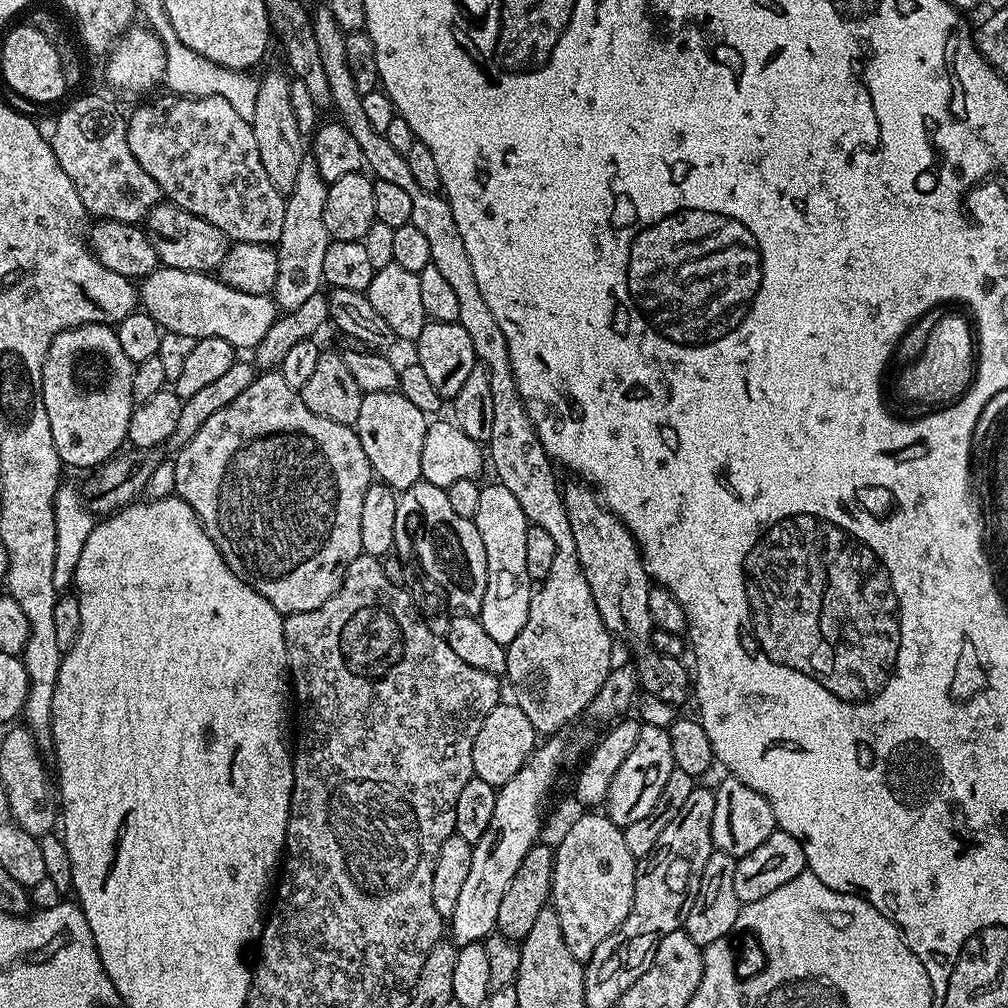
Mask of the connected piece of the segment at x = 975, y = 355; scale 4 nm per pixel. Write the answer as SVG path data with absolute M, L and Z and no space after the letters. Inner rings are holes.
M932 296L932 304L920 304L920 312L900 328L904 336L896 336L892 340L892 348L888 348L888 356L884 356L884 364L880 364L880 376L876 376L876 396L880 396L880 412L892 420L892 424L904 424L904 428L912 428L912 424L924 424L924 420L932 420L932 416L944 416L944 412L952 412L952 408L960 408L976 388L980 388L980 368L984 368L984 336L980 336L980 312L976 312L976 304L972 300L960 300L960 296Z

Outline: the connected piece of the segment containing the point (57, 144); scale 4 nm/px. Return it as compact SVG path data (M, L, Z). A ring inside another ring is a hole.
M80 96L73 104L67 104L63 105L64 113L56 120L56 129L50 132L50 143L54 158L58 158L58 166L66 170L66 178L70 178L70 182L74 182L74 190L78 190L85 213L92 218L139 225L150 209L161 203L162 193L158 182L154 182L154 178L150 178L150 174L138 166L138 158L130 154L125 117L120 117L119 110L100 96Z

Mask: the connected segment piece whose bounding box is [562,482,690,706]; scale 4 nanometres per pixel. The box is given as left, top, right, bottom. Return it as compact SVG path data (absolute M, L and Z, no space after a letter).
M576 482L565 483L562 488L566 514L570 518L570 530L574 530L574 542L578 546L578 562L582 562L586 582L590 582L590 594L594 594L594 606L598 606L598 614L602 614L602 622L608 631L622 638L634 657L634 667L641 689L654 698L662 698L662 702L683 705L684 699L690 696L690 672L684 669L684 660L675 656L665 656L663 652L654 647L654 625L650 614L650 577L648 565L636 539L630 534L627 526L600 499L595 488L590 484Z

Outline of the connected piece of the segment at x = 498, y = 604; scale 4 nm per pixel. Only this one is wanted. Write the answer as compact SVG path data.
M499 482L484 484L478 494L478 514L475 522L478 534L482 534L482 546L486 546L486 594L478 619L486 626L486 634L494 642L507 646L518 638L522 626L526 626L526 614L530 614L530 602L534 591L534 581L526 570L526 530L530 527L522 506L514 499L514 494Z

